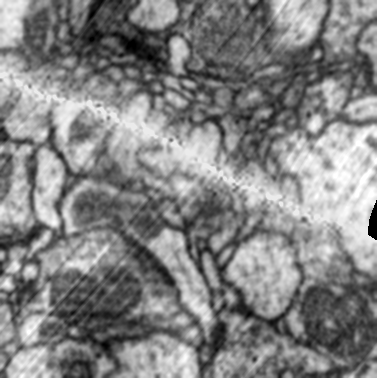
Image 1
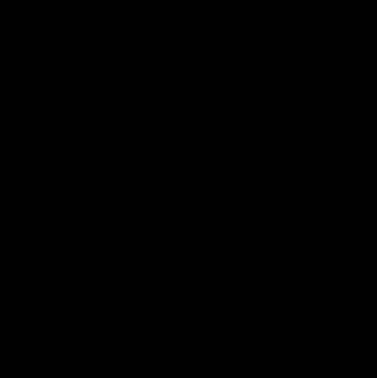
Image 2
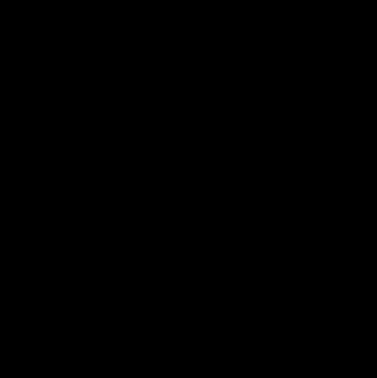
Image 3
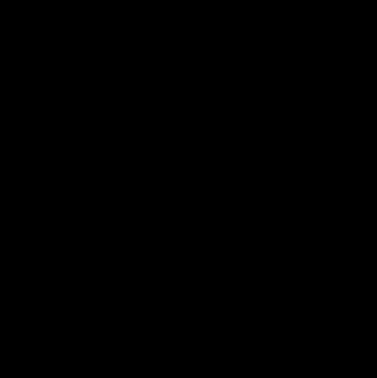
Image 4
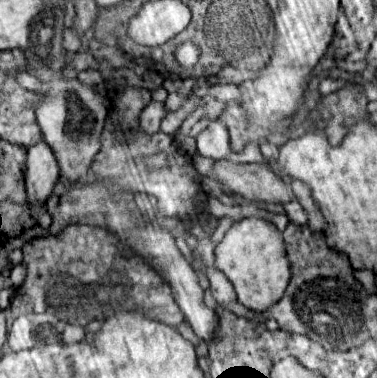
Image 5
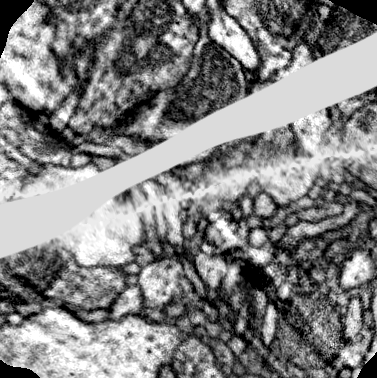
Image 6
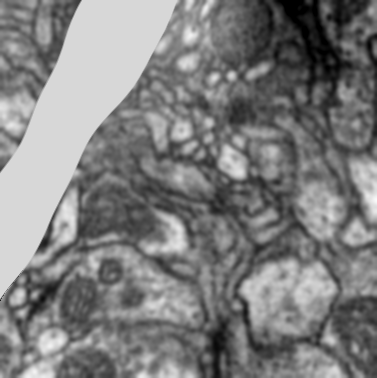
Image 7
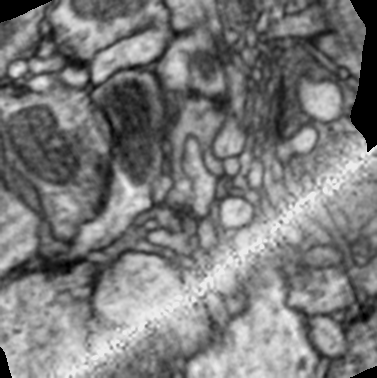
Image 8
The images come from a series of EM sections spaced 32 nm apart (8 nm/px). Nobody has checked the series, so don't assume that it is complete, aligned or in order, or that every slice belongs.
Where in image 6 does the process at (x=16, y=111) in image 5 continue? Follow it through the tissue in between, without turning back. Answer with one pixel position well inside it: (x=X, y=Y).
(x=309, y=123)

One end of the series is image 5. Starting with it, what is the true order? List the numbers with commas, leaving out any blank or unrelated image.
5, 1, 8, 6, 7

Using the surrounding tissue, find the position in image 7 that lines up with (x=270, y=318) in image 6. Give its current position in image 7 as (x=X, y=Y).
(x=253, y=72)

